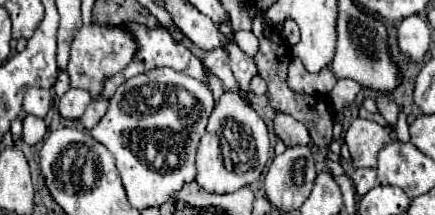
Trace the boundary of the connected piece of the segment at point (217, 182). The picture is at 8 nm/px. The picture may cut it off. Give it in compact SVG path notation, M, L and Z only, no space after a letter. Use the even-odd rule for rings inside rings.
M226 93L220 97L214 113L210 115L208 131L202 137L202 143L198 145L196 183L208 193L218 193L218 195L234 193L240 187L250 185L260 177L260 173L268 161L268 153L270 153L270 139L268 139L268 129L266 129L264 121L256 115L256 111L240 95ZM226 119L234 119L234 127L226 127L226 125L230 125L230 121L226 121ZM220 127L226 127L224 141L220 135ZM232 157L234 157L234 163L230 167L226 161Z

